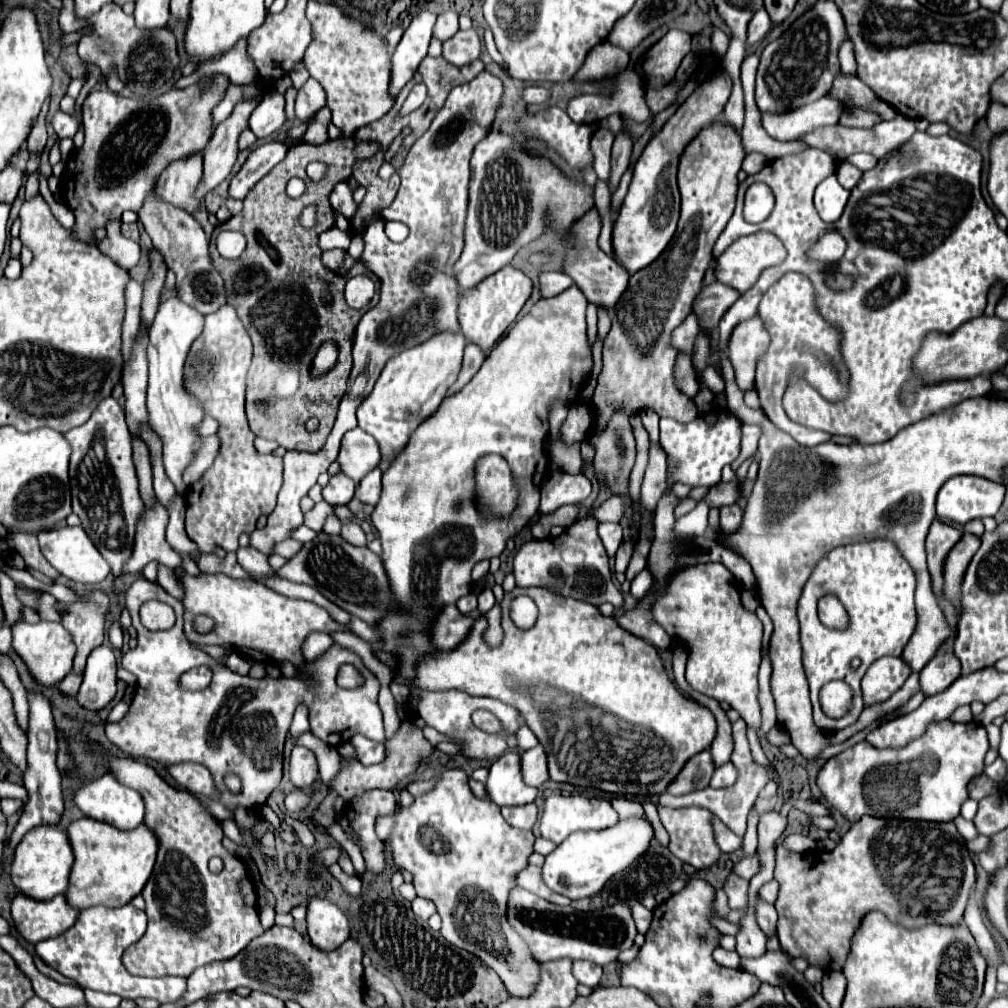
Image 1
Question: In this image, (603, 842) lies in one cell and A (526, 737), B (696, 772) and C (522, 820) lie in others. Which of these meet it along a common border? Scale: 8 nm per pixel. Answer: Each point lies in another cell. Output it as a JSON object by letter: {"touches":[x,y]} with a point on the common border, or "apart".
{"A":"apart","B":"apart","C":"apart"}

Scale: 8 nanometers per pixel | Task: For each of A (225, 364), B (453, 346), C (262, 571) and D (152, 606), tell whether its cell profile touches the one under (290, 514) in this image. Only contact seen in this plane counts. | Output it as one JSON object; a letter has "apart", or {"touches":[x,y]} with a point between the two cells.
{"A":{"touches":[281,486]},"B":{"touches":[356,415]},"C":{"touches":[258,550]},"D":"apart"}

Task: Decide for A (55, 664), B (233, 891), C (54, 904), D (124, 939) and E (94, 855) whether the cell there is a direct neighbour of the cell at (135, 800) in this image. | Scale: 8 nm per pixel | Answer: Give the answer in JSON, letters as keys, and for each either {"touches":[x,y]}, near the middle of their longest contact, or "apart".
{"A":"apart","B":{"touches":[130,788]},"C":"apart","D":"apart","E":{"touches":[111,824]}}

